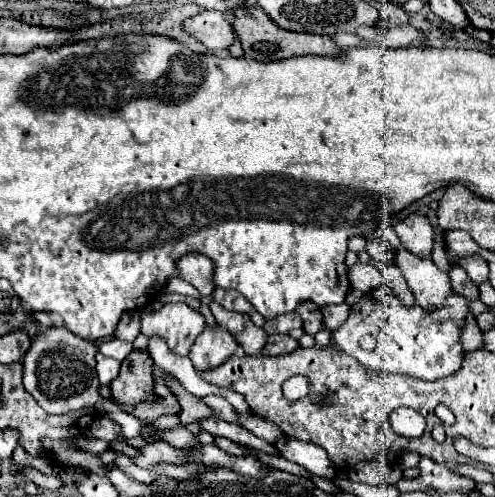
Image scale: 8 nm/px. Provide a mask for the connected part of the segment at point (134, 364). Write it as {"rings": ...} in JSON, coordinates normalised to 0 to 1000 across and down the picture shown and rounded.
{"rings":[[[267,704],[246,728],[238,761],[222,773],[226,801],[259,817],[299,805],[307,797],[303,781],[311,773],[307,736],[311,724],[303,720],[299,704]]]}

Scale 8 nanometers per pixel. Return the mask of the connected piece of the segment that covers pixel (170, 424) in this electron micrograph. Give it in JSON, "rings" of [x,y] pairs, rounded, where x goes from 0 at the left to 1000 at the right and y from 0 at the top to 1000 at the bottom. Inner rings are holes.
{"rings":[[[331,835],[315,841],[309,853],[319,865],[335,865],[364,855],[364,845],[356,835]]]}

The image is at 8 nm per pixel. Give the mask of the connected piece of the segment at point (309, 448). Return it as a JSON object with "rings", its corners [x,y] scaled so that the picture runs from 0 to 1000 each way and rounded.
{"rings":[[[566,881],[558,889],[558,901],[578,926],[618,942],[634,958],[655,958],[655,962],[679,958],[679,942],[667,930],[667,922],[659,918],[659,909],[646,897],[634,897],[630,889],[610,889],[610,885],[594,885],[594,881]]]}

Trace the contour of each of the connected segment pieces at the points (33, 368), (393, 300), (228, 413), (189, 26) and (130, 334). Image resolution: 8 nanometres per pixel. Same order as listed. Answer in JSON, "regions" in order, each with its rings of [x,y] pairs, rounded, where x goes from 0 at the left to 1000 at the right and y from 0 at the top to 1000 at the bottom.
{"regions":[[[[129,656],[85,664],[65,680],[61,704],[44,720],[48,781],[97,833],[133,833],[166,821],[190,821],[198,833],[214,829],[214,841],[236,849],[257,881],[277,879],[291,853],[198,793],[198,757],[194,757],[194,724],[190,724],[194,708],[198,708],[194,688],[158,680],[149,668],[133,664]]],[[[788,567],[768,571],[756,588],[711,616],[707,640],[687,656],[671,680],[683,704],[719,720],[731,736],[772,753],[820,753],[848,765],[889,765],[929,744],[937,700],[929,688],[933,652],[945,632],[945,604],[925,592],[901,596],[901,616],[865,628],[836,612],[820,616],[792,588]]],[[[420,795],[416,801],[408,801],[428,825],[432,825],[432,833],[436,833],[436,841],[444,841],[444,845],[461,845],[461,849],[473,849],[477,845],[477,825],[457,809],[457,805],[448,805],[448,801],[440,801],[434,795]]],[[[412,20],[372,40],[372,60],[404,80],[420,97],[420,105],[440,113],[457,109],[461,93],[477,80],[465,44],[448,32],[448,24],[436,20]]],[[[263,626],[246,634],[228,674],[240,684],[269,688],[281,668],[283,636],[277,626]]]]}

